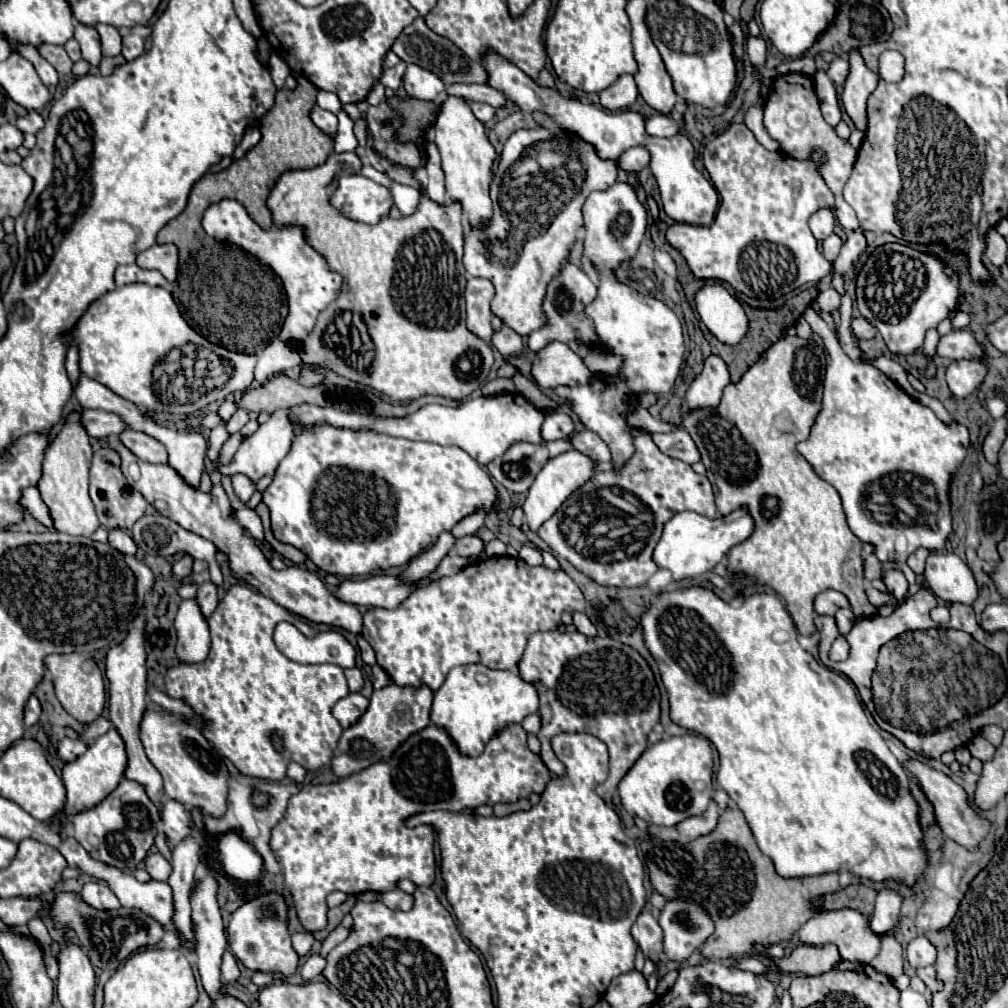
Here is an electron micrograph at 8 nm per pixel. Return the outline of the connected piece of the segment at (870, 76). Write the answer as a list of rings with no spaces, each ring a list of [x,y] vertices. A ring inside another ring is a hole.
[[[857,48],[851,50],[849,52],[849,76],[843,84],[841,100],[843,100],[845,112],[851,116],[851,120],[855,122],[859,130],[867,128],[865,104],[867,104],[869,94],[875,90],[877,82],[879,82],[879,76],[865,66],[859,50]]]

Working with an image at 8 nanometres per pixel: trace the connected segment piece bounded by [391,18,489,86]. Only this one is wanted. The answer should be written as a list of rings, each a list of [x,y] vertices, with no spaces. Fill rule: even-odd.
[[[415,18],[403,32],[401,36],[395,40],[393,48],[391,48],[401,60],[405,60],[407,64],[419,64],[421,68],[425,70],[431,70],[433,74],[437,74],[445,86],[449,84],[455,84],[455,82],[465,82],[465,84],[475,84],[475,82],[481,82],[485,84],[489,74],[487,70],[483,68],[481,62],[473,62],[467,54],[463,54],[463,50],[459,50],[451,40],[435,34],[423,18]]]

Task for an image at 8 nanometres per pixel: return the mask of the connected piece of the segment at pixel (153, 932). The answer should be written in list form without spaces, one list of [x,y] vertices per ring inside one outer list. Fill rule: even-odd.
[[[59,892],[49,906],[49,916],[53,918],[57,928],[75,930],[81,948],[87,952],[91,964],[101,970],[115,970],[123,964],[123,960],[141,946],[157,944],[163,938],[163,928],[149,918],[147,914],[135,908],[119,908],[119,910],[95,910],[87,906],[83,898],[75,892]]]

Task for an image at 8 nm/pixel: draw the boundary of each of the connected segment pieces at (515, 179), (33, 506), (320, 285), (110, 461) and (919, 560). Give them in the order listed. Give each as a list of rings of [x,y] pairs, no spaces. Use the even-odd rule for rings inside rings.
[[[557,128],[517,130],[505,142],[499,170],[491,184],[495,216],[489,222],[487,230],[467,230],[463,264],[469,276],[487,278],[493,282],[495,298],[491,300],[491,312],[519,336],[529,336],[533,330],[545,324],[541,310],[545,288],[551,278],[559,274],[569,256],[569,248],[575,242],[575,234],[583,226],[581,206],[589,192],[607,190],[611,184],[615,184],[617,172],[619,170],[615,162],[601,160],[595,154],[593,146]],[[543,140],[565,140],[565,146],[569,146],[569,150],[575,150],[575,174],[567,168],[539,168],[539,172],[535,174],[513,172],[511,166],[517,160],[527,158],[527,146],[535,146]]]
[[[25,488],[25,490],[23,490],[21,504],[23,504],[25,510],[31,512],[41,524],[45,524],[49,530],[53,530],[51,520],[49,520],[49,512],[47,512],[45,504],[41,502],[41,498],[39,498],[39,490],[37,490],[37,488]]]
[[[221,200],[219,204],[209,206],[203,216],[203,228],[217,240],[227,240],[245,248],[247,252],[257,256],[263,264],[271,266],[273,272],[283,280],[289,304],[289,316],[281,328],[279,338],[291,346],[299,346],[299,338],[307,336],[313,330],[319,312],[325,310],[337,298],[341,288],[341,276],[337,272],[331,272],[325,258],[319,256],[305,242],[303,228],[289,226],[289,228],[263,230],[249,218],[247,210],[235,200]]]
[[[101,448],[93,454],[93,462],[91,462],[91,472],[89,472],[89,490],[91,490],[91,500],[95,504],[97,516],[101,526],[105,528],[121,528],[121,530],[131,530],[133,524],[145,514],[147,510],[147,502],[141,496],[139,490],[129,488],[125,476],[121,474],[121,458],[117,456],[117,452],[113,452],[111,448]]]
[[[925,548],[915,550],[915,552],[907,558],[909,568],[911,568],[915,574],[923,574],[923,568],[925,568],[925,560],[927,560],[927,556],[929,556],[929,552],[927,552]]]

